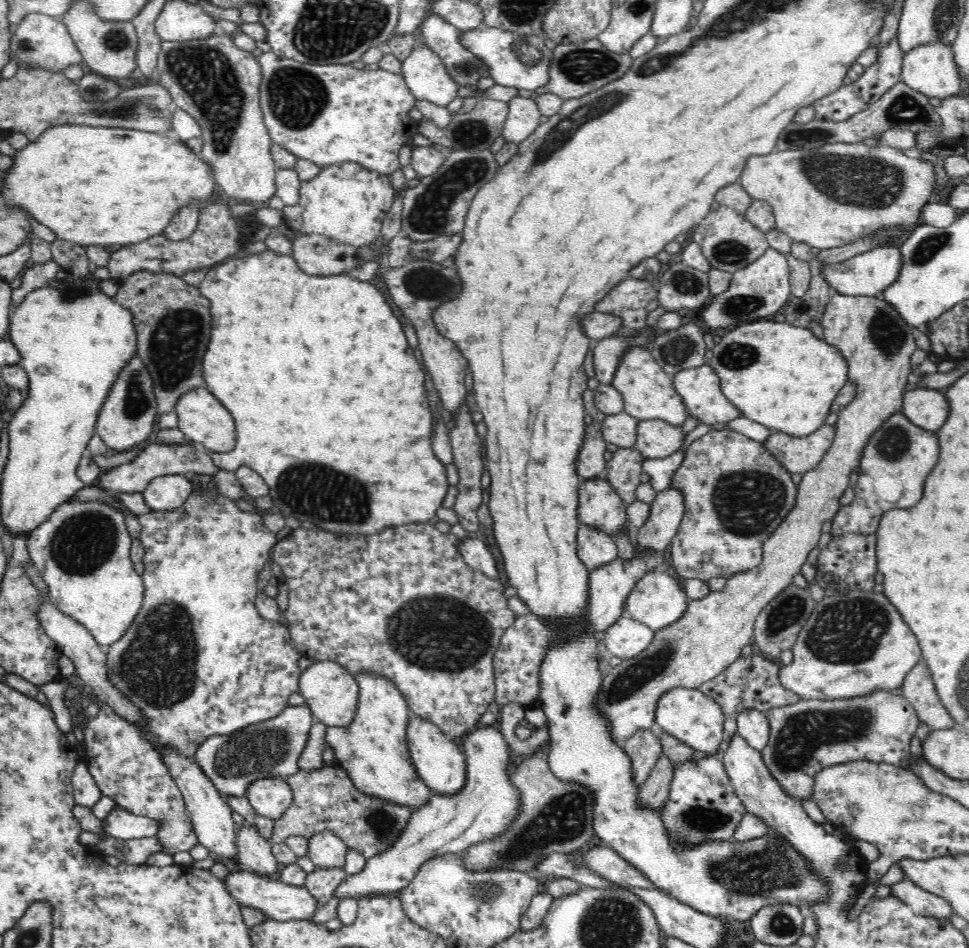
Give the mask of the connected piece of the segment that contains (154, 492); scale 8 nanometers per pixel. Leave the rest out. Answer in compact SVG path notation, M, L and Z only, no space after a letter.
M181 475L155 477L142 490L146 506L154 511L174 509L186 500L191 486Z

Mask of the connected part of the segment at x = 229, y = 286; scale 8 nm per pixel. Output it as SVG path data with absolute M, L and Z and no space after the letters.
M268 248L266 251L258 253L257 255L251 255L243 258L231 259L224 261L221 265L215 265L206 269L203 276L202 284L199 284L198 290L208 300L210 306L210 338L208 338L208 344L206 344L206 350L204 350L203 356L203 377L206 387L209 392L227 409L230 411L235 424L235 444L227 452L217 452L214 449L206 449L207 458L212 460L212 464L216 468L220 468L224 471L234 471L246 464L250 466L262 479L266 481L269 488L269 495L273 500L273 504L278 507L281 514L285 518L296 518L301 525L309 528L346 528L346 532L370 532L375 533L380 529L394 528L395 525L414 524L414 522L423 522L428 524L436 518L436 510L442 508L444 504L444 498L448 494L448 476L446 476L445 465L436 458L434 450L432 450L432 434L434 429L434 412L430 410L430 404L428 404L428 392L424 387L424 368L418 364L416 356L413 354L408 340L406 339L404 330L400 320L394 315L392 309L388 303L386 303L384 296L378 291L378 288L374 287L370 282L359 281L347 275L347 273L330 275L330 276L314 276L304 272L301 268L298 268L297 261L294 260L292 253L278 253L273 249Z

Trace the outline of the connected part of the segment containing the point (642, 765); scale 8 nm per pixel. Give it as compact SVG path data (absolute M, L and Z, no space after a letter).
M636 729L622 744L624 751L632 760L634 781L640 786L646 782L648 774L656 766L662 753L658 734L659 730Z

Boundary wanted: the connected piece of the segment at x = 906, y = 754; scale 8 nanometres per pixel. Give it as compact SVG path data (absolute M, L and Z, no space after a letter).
M874 689L868 696L834 698L834 700L802 698L796 704L778 706L765 714L770 725L770 738L766 742L766 748L762 748L759 754L762 755L762 760L766 763L771 776L778 786L782 787L783 794L790 795L795 802L810 800L814 777L830 765L868 760L907 768L910 760L910 740L921 723L920 717L906 697L889 692L889 689Z

